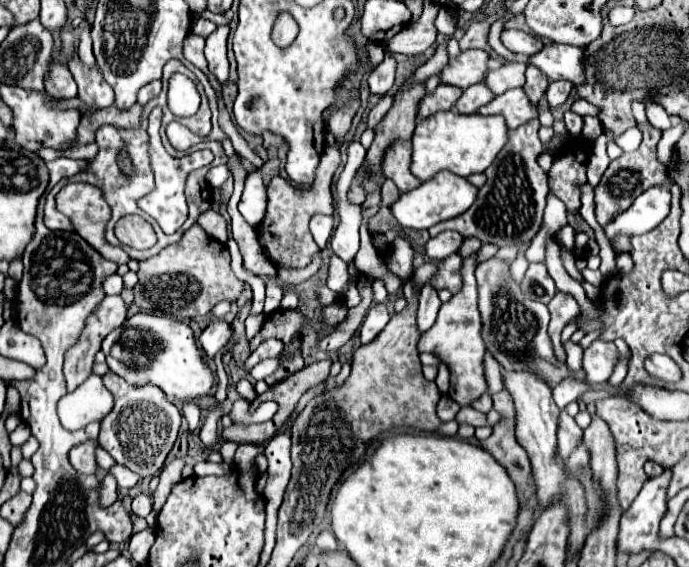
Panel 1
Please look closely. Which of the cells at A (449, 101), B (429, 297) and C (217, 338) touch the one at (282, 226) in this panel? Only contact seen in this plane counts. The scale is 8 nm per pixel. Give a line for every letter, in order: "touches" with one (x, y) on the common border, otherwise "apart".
A: apart
B: apart
C: apart

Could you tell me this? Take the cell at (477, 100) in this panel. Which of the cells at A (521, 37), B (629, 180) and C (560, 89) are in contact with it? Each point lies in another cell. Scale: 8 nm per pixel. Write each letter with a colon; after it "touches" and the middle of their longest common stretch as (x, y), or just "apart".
A: apart
B: apart
C: apart

